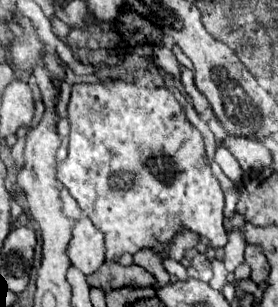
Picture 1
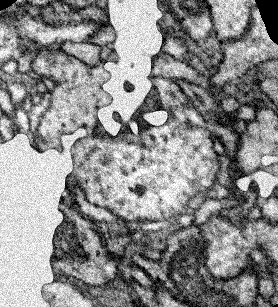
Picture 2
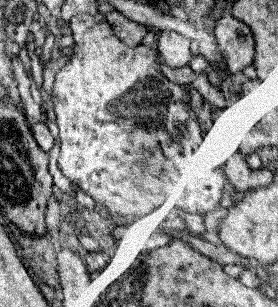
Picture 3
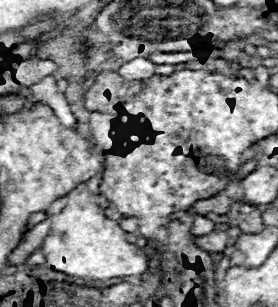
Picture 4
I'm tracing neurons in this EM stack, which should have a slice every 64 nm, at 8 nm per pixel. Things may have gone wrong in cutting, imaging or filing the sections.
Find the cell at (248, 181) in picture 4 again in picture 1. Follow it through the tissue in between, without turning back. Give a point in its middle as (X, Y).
(85, 250)

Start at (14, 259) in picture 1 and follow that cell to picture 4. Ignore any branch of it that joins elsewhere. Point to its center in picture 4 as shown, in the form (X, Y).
(255, 249)

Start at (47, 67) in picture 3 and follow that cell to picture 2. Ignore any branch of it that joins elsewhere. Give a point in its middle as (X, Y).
(37, 112)

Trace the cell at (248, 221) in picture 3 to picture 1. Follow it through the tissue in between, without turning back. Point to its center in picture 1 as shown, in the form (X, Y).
(16, 110)

